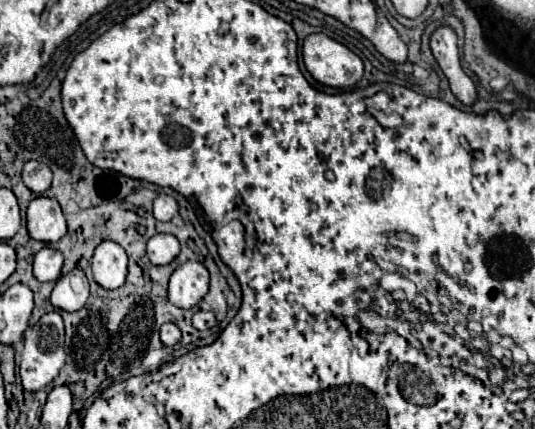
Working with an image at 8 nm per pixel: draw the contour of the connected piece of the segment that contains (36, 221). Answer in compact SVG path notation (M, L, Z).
M36 196L26 210L28 232L34 240L54 244L66 234L66 218L56 198Z

